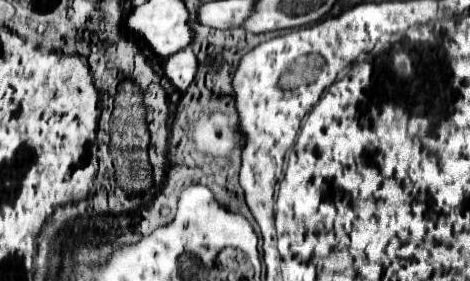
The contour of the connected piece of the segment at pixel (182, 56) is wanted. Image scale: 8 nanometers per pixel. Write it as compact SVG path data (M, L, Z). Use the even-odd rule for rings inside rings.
M191 47L171 55L165 63L165 77L171 79L171 83L175 87L179 87L181 91L187 91L187 87L193 83L195 75L197 75L197 55L193 53Z

